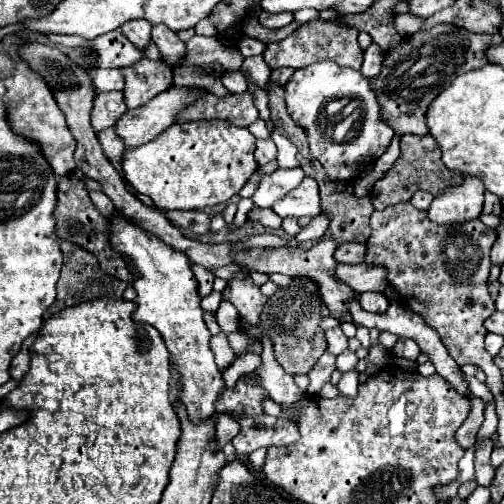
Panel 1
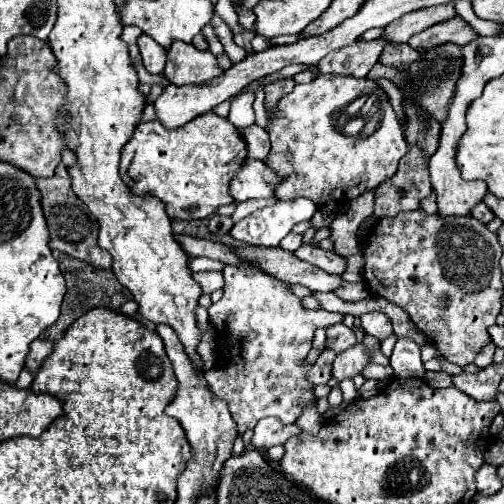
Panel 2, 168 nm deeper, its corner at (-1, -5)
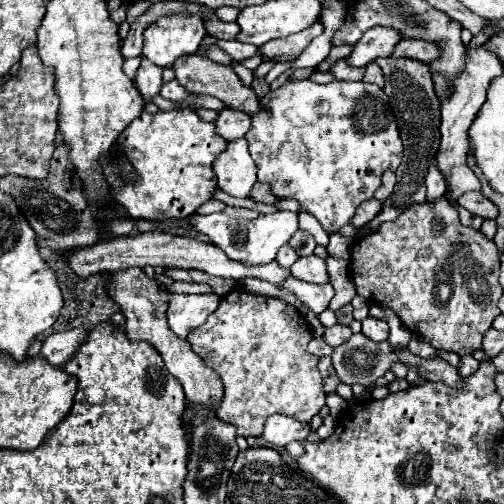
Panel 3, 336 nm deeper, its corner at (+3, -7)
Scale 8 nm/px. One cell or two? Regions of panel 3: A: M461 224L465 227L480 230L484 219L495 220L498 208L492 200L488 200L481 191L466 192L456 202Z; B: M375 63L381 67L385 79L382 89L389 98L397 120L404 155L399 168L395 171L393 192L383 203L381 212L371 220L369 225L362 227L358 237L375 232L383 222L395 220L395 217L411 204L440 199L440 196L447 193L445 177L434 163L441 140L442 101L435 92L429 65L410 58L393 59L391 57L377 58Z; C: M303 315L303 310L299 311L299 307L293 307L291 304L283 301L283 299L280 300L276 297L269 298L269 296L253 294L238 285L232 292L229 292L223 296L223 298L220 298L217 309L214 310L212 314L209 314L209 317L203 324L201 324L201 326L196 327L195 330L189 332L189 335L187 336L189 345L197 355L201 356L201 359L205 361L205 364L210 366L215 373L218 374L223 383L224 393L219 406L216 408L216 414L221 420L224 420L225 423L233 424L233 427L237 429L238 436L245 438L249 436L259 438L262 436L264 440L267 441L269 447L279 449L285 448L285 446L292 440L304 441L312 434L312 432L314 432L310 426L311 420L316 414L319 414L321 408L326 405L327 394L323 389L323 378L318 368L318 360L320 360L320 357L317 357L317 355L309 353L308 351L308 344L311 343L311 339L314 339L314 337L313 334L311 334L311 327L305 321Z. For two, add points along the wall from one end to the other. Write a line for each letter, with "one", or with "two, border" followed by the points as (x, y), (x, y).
A: two, border (457, 206), (461, 205), (474, 215), (480, 215), (484, 218)
B: two, border (433, 163), (428, 166), (424, 175), (426, 200)
C: two, border (309, 423), (301, 422), (293, 415), (272, 413), (265, 420), (262, 435)

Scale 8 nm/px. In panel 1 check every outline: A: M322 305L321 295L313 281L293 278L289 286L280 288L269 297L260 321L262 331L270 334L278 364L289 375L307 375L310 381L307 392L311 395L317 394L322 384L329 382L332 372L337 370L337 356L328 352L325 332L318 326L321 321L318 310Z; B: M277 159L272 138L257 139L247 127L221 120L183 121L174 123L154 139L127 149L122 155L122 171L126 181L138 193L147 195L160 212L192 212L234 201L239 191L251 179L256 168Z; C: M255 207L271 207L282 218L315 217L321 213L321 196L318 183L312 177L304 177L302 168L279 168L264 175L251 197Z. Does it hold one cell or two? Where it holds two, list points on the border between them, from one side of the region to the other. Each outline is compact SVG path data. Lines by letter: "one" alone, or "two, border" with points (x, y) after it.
A: two, border (326, 349), (319, 356), (307, 375)
B: two, border (257, 140), (254, 143), (252, 155), (259, 165)
C: two, border (304, 177), (294, 188), (291, 188), (276, 200), (271, 205), (272, 207)

